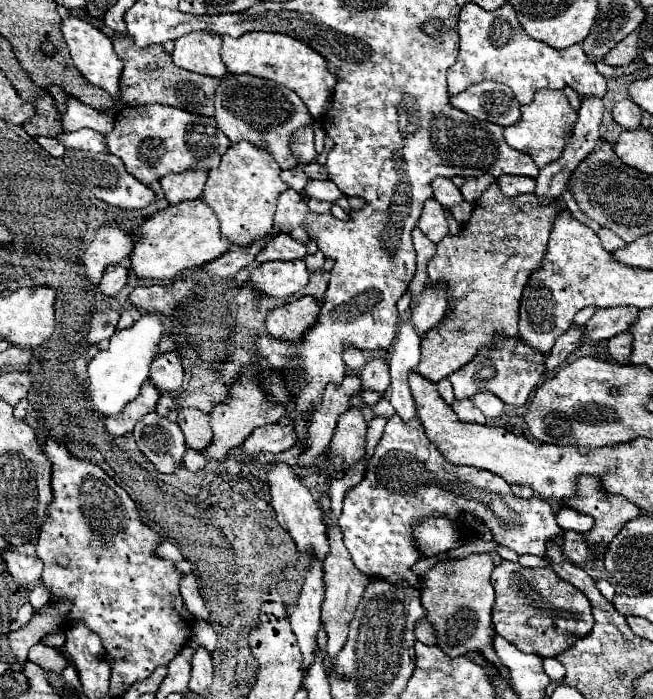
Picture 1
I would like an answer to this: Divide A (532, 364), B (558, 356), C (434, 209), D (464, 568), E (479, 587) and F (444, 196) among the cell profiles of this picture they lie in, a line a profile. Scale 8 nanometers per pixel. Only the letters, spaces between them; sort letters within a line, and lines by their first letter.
A
B
C
D E
F

